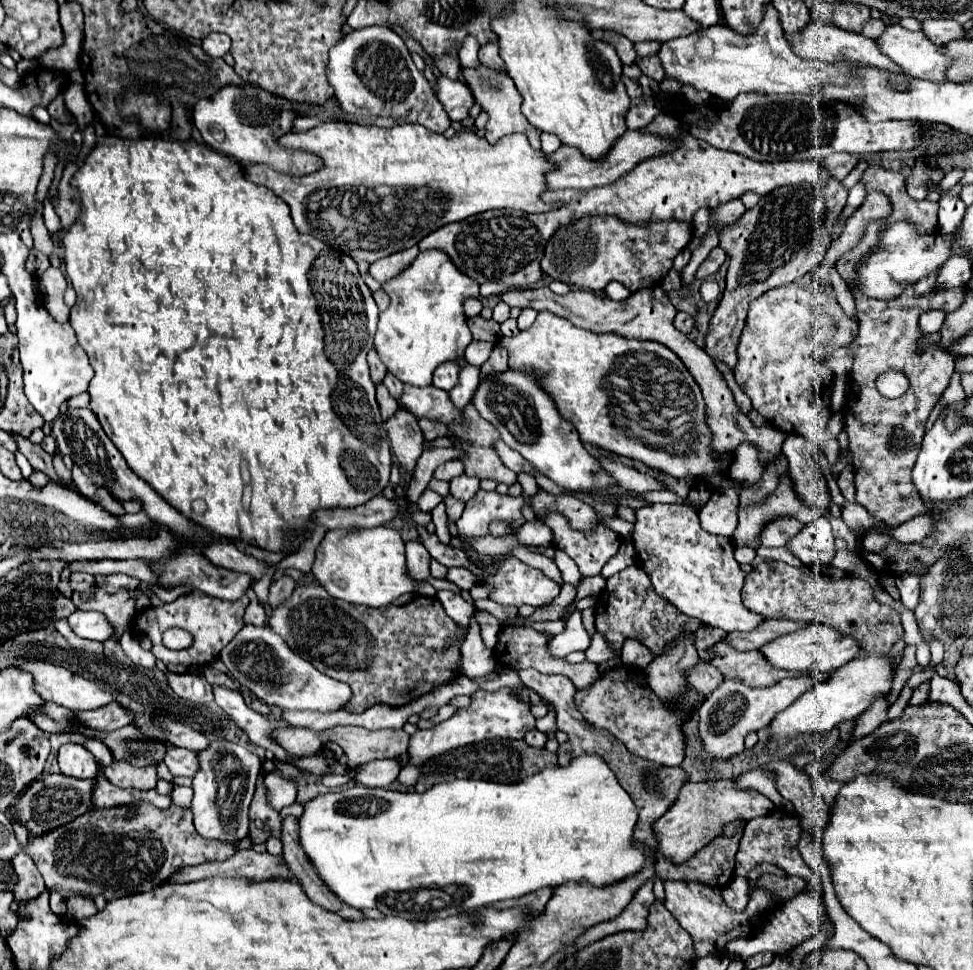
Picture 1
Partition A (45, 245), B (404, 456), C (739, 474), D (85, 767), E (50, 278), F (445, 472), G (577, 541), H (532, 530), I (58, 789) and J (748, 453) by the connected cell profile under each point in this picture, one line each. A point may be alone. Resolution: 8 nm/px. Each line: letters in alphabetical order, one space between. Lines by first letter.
A
B
C J
D
E
F
G
H
I

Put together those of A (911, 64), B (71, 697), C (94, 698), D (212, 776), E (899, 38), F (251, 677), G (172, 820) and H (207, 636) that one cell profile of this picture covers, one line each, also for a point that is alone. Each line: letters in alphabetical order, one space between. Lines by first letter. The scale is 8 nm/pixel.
A E
B C
D
F
G
H

